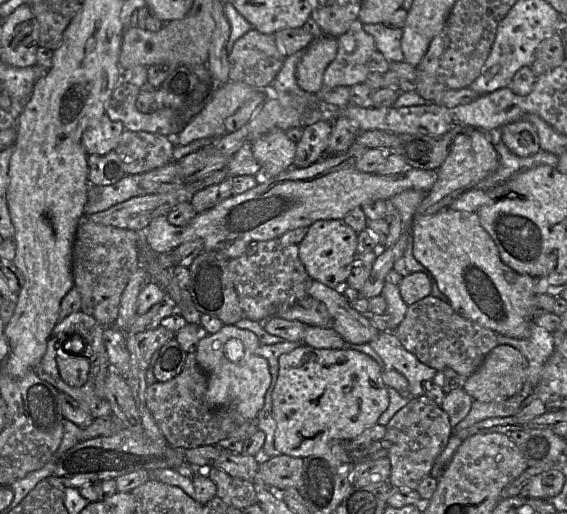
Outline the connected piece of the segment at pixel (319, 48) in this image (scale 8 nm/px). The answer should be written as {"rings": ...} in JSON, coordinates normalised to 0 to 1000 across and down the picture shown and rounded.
{"rings":[[[557,72],[540,93],[522,132],[522,156],[531,173],[545,181],[566,175],[570,146],[596,97],[596,72]]]}

